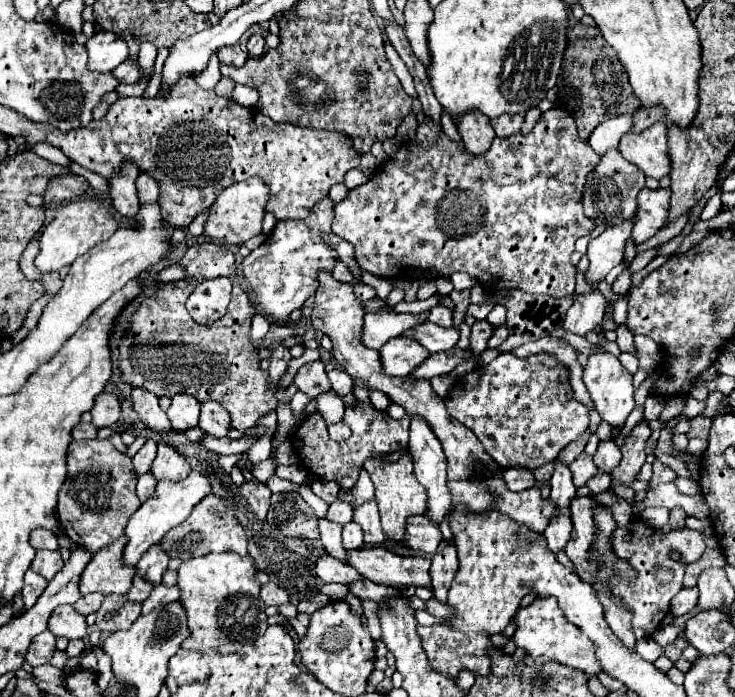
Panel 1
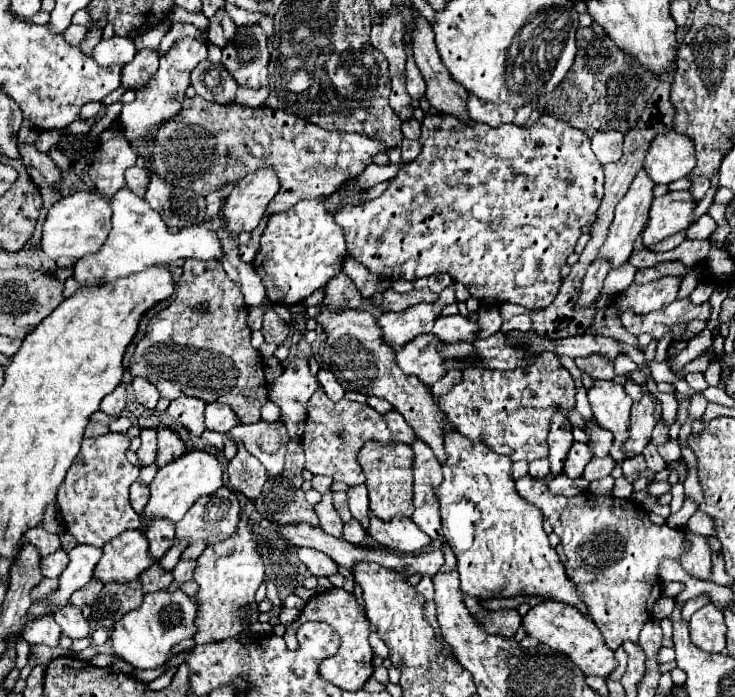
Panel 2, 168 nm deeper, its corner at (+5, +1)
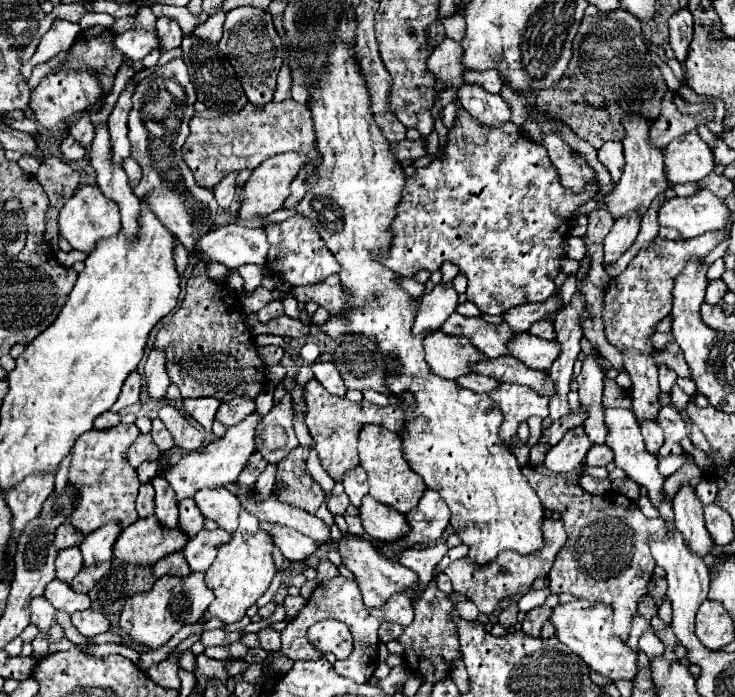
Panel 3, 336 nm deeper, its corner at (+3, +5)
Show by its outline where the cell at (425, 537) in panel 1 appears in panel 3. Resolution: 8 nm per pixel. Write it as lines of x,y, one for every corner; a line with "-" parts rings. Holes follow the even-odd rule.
366,495
362,499
360,519
362,519
366,533
372,539
378,539
382,543
394,543
394,541
402,539
404,535
408,535
408,529
410,529
408,521
402,513
388,509
382,503
376,503
370,495

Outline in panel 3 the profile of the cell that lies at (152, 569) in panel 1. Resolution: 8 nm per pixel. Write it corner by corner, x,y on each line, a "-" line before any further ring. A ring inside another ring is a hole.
156,475
152,481
154,489
156,489
156,509
154,515
160,521
162,529
174,529
178,525
178,503
176,497
170,489
170,485
166,483
164,475

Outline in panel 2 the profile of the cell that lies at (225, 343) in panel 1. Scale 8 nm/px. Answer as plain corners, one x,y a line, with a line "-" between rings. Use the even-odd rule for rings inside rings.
186,259
182,271
182,287
176,289
172,303
154,315
148,323
146,337
138,343
134,357
130,359
132,377
146,377
152,381
160,395
166,399
178,399
182,395
198,397
206,403
230,405
242,423
254,423
260,419
260,409
268,401
268,383
264,379
262,357
250,345
250,329
246,325
248,307
244,303
242,291
226,275
218,261
198,261
-
204,305
208,311
200,311

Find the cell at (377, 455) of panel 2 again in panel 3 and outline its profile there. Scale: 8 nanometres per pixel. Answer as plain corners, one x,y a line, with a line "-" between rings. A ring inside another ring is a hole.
366,425
360,431
358,451
360,451
360,465
364,467
364,471
368,475
370,495
376,501
396,509
398,513
408,513
410,509
414,509
418,505
418,499
422,497
426,485
424,485
422,477
418,473
414,473
410,469
408,461
404,459
402,437
398,433
392,433
384,427
376,427
376,425

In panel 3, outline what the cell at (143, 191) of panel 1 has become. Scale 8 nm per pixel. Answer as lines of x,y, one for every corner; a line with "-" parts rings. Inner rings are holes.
128,157
128,159
122,163
122,167
124,167
124,171
126,171
128,179
130,179
130,187
136,187
136,185
140,183
140,179
142,179
142,169
140,169
140,165
138,165
132,157

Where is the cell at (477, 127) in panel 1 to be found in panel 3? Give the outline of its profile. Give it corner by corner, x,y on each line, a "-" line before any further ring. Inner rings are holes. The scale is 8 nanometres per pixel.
490,69
484,72
464,71
462,73
464,83
477,83
482,85
490,93
499,93
504,81
498,71

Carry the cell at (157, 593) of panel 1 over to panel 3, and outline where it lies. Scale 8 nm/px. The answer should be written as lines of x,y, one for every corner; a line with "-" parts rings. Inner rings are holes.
214,529
214,531
200,531
194,539
188,541
188,545
184,545
182,553
190,565
190,569
202,571
208,569
208,565
212,565
214,557
216,557
216,547
226,543
230,539
230,533
226,533
224,529

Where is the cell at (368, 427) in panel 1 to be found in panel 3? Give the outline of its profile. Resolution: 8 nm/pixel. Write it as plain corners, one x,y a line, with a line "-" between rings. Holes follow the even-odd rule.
312,379
308,383
306,389
306,405
308,405
308,413
306,413
306,425
310,429
310,435
314,437
314,449
320,455
320,463
322,467
330,473
330,477
334,481
342,481
344,473
348,469
354,469
360,463
358,455
358,435
360,429
368,423
372,425
380,425
386,427
398,435
404,435
404,411
400,409
400,405
396,401
392,401
386,407
378,407
372,405
368,401
362,403
352,403
346,397
334,397
330,395
316,379

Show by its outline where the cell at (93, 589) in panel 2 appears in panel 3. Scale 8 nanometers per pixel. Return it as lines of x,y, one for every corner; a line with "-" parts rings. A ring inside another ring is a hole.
100,563
100,565
92,565
88,569
82,569
74,579
72,579
72,589
78,593
88,593
96,581
110,569
110,563

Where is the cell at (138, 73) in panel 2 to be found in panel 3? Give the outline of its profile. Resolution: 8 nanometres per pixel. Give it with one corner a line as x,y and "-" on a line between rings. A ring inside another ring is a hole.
162,17
156,21
156,33
158,33
158,39
160,39
160,51
170,51
174,47
180,47
180,41
184,37
180,25
174,21
174,19
168,19
168,17

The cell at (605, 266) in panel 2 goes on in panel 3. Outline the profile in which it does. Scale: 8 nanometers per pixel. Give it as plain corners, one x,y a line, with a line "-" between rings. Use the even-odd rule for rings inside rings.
628,213
626,217
616,219
612,231
604,239
604,267
614,265
618,257
634,243
636,235
640,229
640,215
638,213

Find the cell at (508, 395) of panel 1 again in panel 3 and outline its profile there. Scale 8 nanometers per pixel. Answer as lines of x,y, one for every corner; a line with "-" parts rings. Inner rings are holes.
500,383
488,395
492,395
492,401
496,401
504,415
498,437
508,449
514,447
512,439
516,437
520,423
526,423
532,415
548,417
548,397
540,397
540,393
526,385

